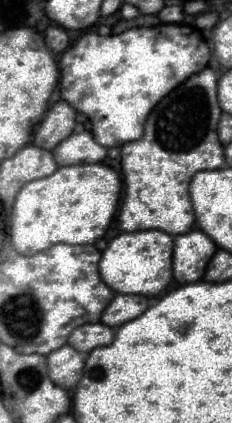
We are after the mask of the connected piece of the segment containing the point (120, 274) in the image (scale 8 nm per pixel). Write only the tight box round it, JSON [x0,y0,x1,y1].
[100,230,174,296]

